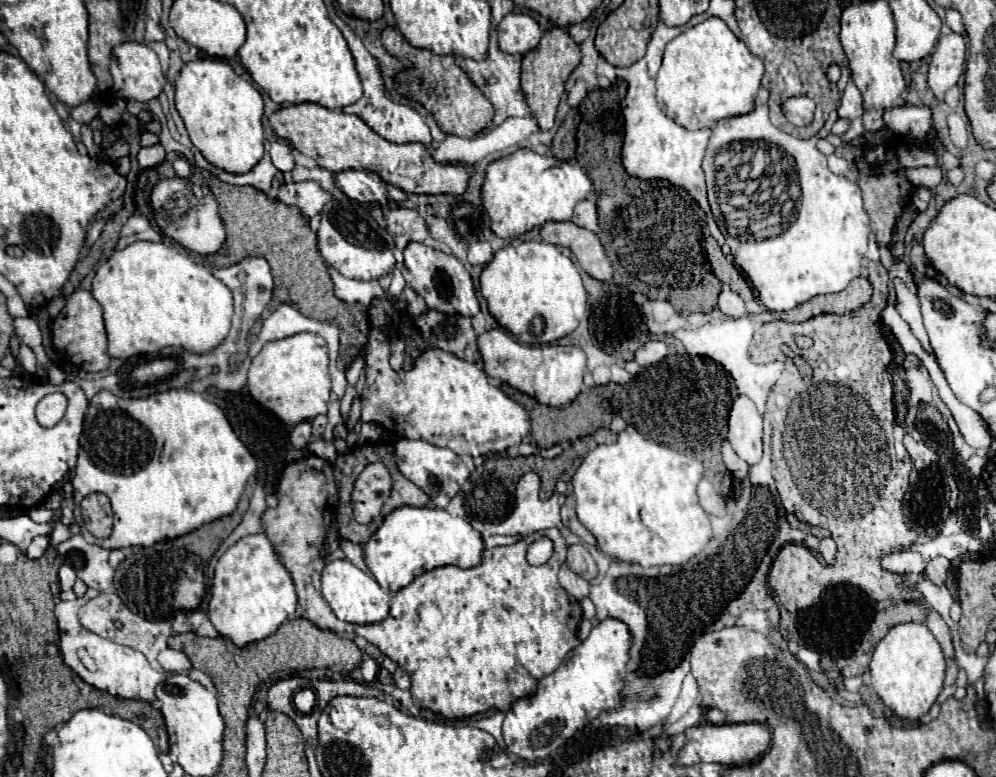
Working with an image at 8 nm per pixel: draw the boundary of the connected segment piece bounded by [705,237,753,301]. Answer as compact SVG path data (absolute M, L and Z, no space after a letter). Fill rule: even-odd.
M709 237L705 241L705 251L707 251L707 259L711 263L713 273L717 275L719 281L727 283L735 293L739 293L745 301L753 299L753 291L747 285L747 281L743 279L743 275L737 271L737 267L721 253L721 247L717 245L717 241L713 237Z

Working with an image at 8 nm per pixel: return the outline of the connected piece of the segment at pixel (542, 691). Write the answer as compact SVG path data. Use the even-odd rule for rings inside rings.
M605 619L593 627L589 637L565 657L557 671L539 681L533 697L519 699L507 711L503 721L503 739L507 751L523 761L545 759L569 737L573 737L577 729L593 721L601 711L619 707L629 647L631 635L625 623L617 619Z

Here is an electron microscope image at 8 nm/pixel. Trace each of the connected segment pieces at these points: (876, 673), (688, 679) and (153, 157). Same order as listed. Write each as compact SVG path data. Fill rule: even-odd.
M901 623L889 629L889 633L875 647L871 657L871 687L881 701L905 719L919 719L937 701L943 691L945 679L945 657L943 649L929 633L925 623Z
M686 653L685 657L687 657L687 659L685 659L685 663L683 663L681 667L689 667L689 673L683 677L683 683L681 683L679 695L677 695L675 703L673 703L673 709L671 709L671 713L669 713L667 720L669 718L676 719L677 716L678 721L689 711L699 697L697 682L695 684L695 679L691 675L690 654Z
M159 143L153 145L153 147L145 147L145 149L141 149L139 155L137 155L141 169L157 167L157 165L163 161L163 157L165 157L165 151L163 151L163 147L161 147Z

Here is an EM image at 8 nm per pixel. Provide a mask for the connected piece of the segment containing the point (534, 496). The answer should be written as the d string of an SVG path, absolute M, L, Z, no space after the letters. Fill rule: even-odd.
M533 471L525 473L525 475L519 479L519 483L517 483L515 507L513 507L511 515L509 515L505 521L501 521L501 523L489 523L488 520L472 518L470 521L471 525L484 539L493 535L511 535L511 537L521 537L521 539L523 539L523 537L531 535L533 531L539 531L539 529L545 529L545 527L557 527L557 529L563 533L563 537L567 539L569 545L571 545L571 543L581 543L581 539L575 537L575 535L561 523L557 495L553 495L553 497L547 499L547 501L541 501L541 499L539 499L539 483L541 483L541 479L539 479L537 473L533 473Z

